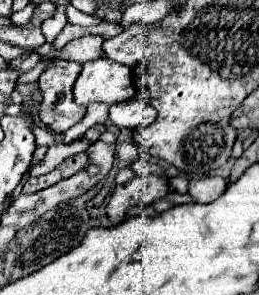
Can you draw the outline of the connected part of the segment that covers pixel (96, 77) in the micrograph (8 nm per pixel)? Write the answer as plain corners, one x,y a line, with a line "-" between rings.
108,57
86,61
74,83
74,99
84,107
92,101
104,101
112,105
130,97
134,97
132,69

